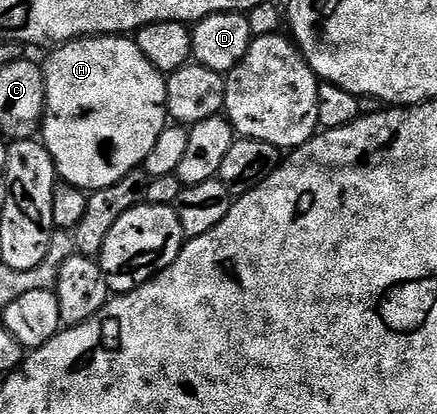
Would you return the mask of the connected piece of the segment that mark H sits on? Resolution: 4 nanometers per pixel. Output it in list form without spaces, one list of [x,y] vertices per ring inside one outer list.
[[[125,34],[115,36],[83,36],[79,40],[69,40],[65,44],[58,44],[52,49],[49,61],[44,61],[45,73],[45,119],[41,125],[40,135],[43,137],[45,149],[51,154],[53,164],[57,167],[57,175],[64,183],[83,188],[86,192],[94,192],[100,188],[111,186],[123,178],[123,174],[138,171],[144,165],[147,154],[151,154],[151,146],[155,146],[159,134],[167,127],[167,90],[165,89],[166,77],[158,72],[147,58],[143,58],[143,50],[139,50],[136,39]]]

